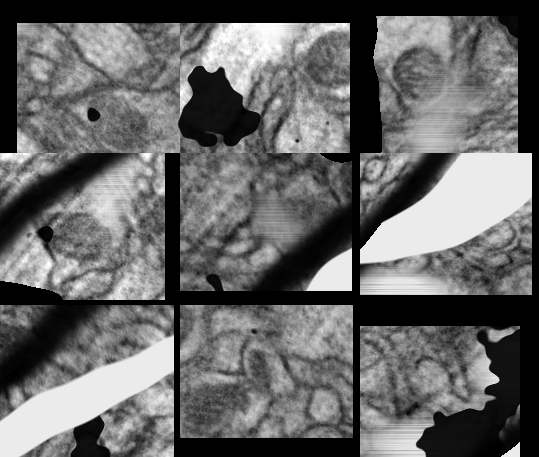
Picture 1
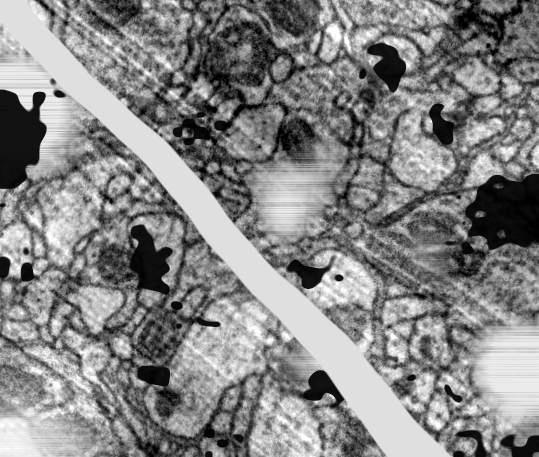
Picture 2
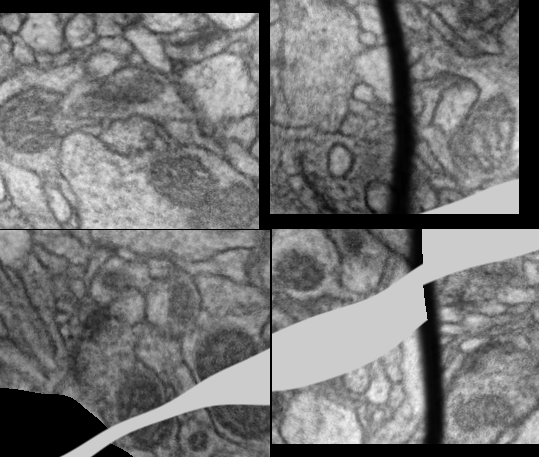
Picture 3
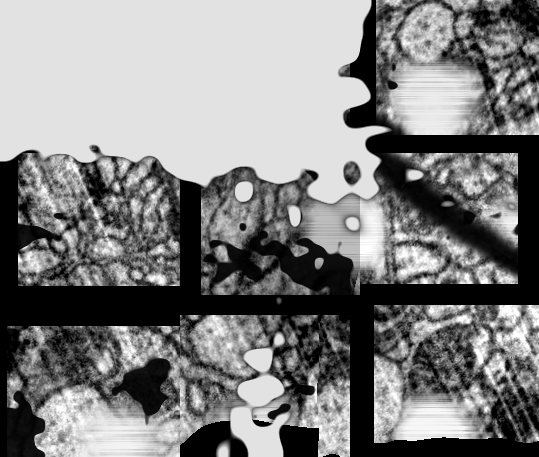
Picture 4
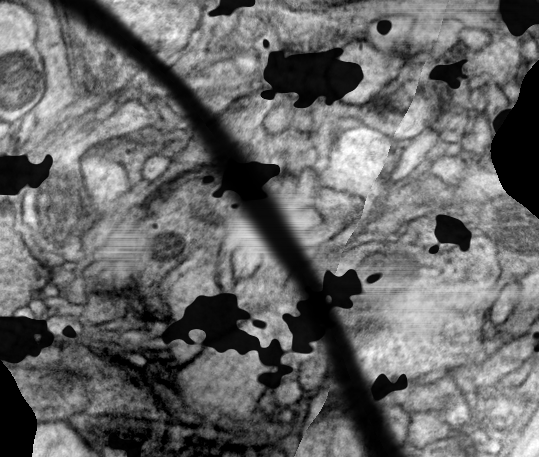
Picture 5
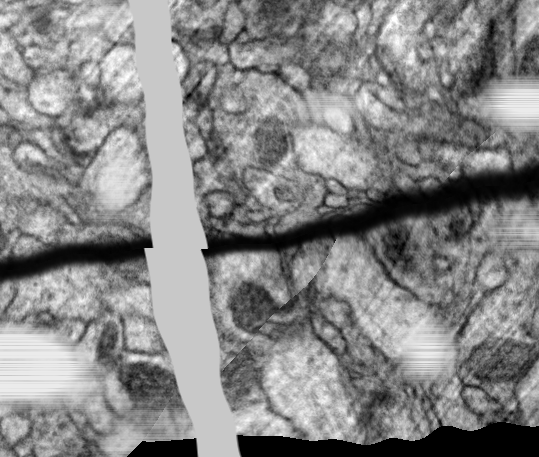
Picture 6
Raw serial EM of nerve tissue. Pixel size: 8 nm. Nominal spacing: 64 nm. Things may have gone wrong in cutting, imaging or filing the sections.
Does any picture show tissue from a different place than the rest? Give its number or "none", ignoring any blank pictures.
none

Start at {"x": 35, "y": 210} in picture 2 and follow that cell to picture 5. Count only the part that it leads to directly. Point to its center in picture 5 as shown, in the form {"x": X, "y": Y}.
{"x": 71, "y": 254}

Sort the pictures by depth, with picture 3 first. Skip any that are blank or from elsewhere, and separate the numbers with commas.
3, 5, 4, 6, 1, 2

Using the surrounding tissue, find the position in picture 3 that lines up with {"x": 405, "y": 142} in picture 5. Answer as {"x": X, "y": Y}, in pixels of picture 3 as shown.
{"x": 160, "y": 35}

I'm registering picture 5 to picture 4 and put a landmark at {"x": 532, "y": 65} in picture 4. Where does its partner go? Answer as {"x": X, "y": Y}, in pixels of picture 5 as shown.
{"x": 444, "y": 142}

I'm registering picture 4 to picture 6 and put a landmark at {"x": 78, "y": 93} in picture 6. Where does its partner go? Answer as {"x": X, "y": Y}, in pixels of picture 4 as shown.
{"x": 477, "y": 40}

